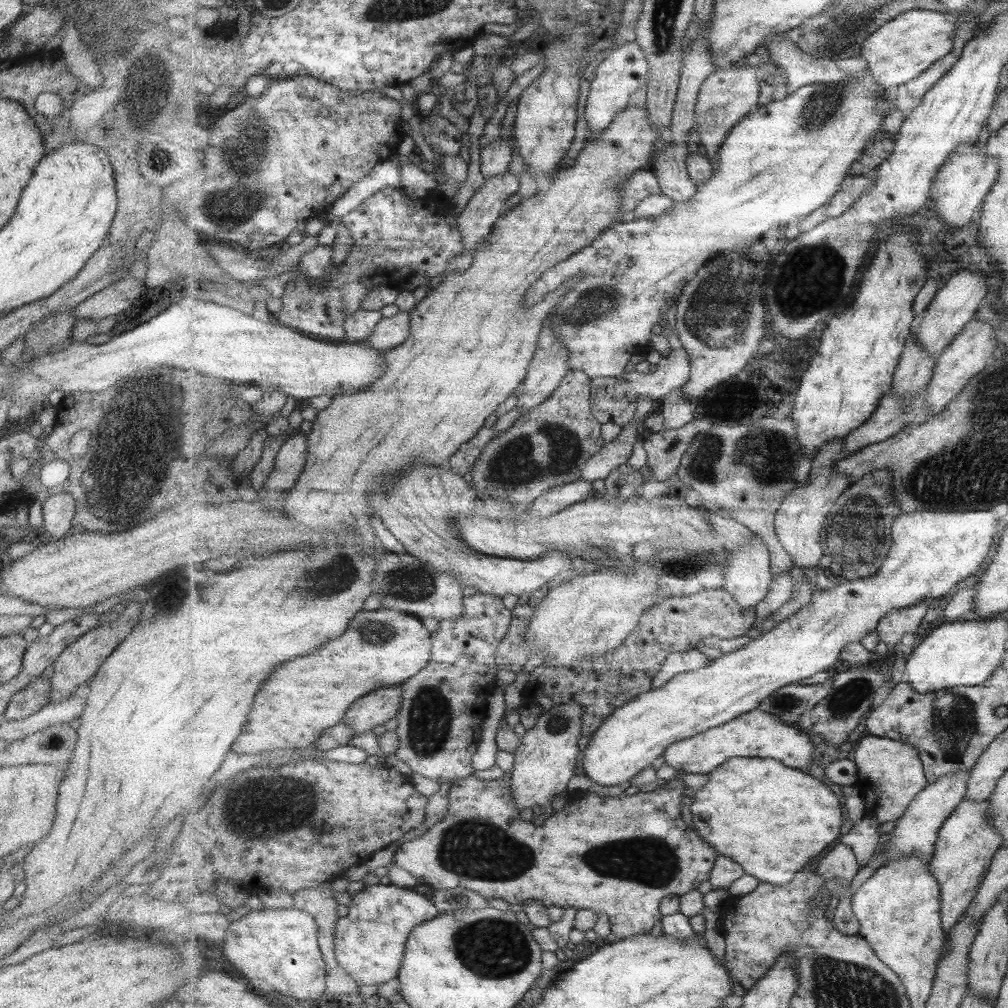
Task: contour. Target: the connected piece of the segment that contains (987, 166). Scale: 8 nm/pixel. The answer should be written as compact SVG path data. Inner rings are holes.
M962 144L957 147L936 176L933 197L936 198L937 216L952 227L961 228L969 224L971 218L975 216L975 210L981 208L984 200L988 198L991 187L994 186L994 180L997 178L998 156L995 153L990 155L987 146Z

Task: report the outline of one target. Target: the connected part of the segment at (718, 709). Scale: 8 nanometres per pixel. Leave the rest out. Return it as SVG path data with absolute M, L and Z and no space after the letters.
M907 512L893 522L894 543L879 572L869 578L843 582L829 590L815 589L813 602L788 620L776 624L757 640L730 652L705 667L679 673L662 687L650 689L630 703L619 707L611 718L592 735L583 751L580 772L601 786L617 786L631 780L641 770L649 768L667 749L681 740L688 740L710 728L715 728L760 708L760 704L783 686L815 676L817 672L832 672L831 666L841 659L842 648L865 638L878 628L888 612L913 606L918 602L938 600L957 584L979 574L983 562L991 554L997 520L991 512Z

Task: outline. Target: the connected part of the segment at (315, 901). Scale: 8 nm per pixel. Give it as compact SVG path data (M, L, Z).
M341 876L333 880L330 887L307 888L293 893L295 908L311 914L319 926L319 946L331 973L344 972L335 954L335 933L340 918L337 914L339 902L336 894L347 892L349 884L351 881Z

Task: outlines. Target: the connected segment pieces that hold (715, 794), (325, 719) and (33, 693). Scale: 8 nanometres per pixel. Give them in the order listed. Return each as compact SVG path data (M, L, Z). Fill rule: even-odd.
M732 757L722 766L721 770L711 774L711 782L695 796L693 814L697 832L709 844L715 844L721 854L739 862L747 870L747 874L758 878L762 883L775 886L789 884L797 872L805 868L805 864L823 854L841 836L841 800L821 780L772 758Z
M389 608L359 611L343 636L329 640L313 654L305 654L277 666L275 672L271 672L255 696L249 724L245 724L243 736L239 736L233 750L237 754L255 756L277 748L313 747L327 729L343 722L355 701L378 688L403 684L430 663L431 655L432 632L423 626L419 617Z
M35 677L13 693L3 712L3 720L19 720L43 708L48 703L50 688L50 679Z

